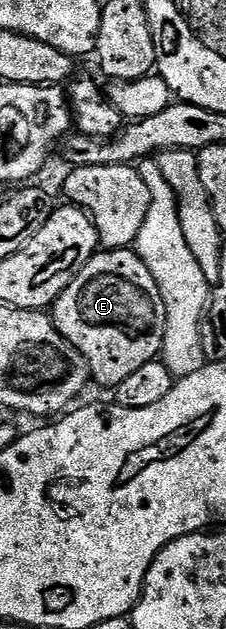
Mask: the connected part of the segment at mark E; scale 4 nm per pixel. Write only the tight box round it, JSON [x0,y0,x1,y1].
[50,249,166,389]

